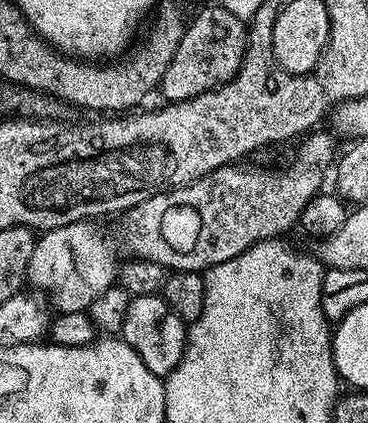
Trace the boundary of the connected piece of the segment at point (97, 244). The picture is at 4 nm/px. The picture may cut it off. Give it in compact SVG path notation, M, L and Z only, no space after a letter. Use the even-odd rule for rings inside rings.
M95 221L70 223L44 231L36 238L33 257L29 257L27 283L40 287L35 288L40 292L48 291L56 312L87 311L105 289L116 286L121 259L115 256L114 245L97 224Z

